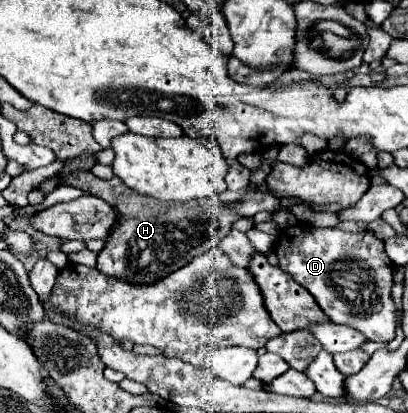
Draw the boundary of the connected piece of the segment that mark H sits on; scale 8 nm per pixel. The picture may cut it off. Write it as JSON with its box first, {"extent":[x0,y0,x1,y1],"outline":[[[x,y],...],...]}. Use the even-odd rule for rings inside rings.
{"extent":[55,171,241,283],"outline":[[[73,171],[69,175],[57,173],[55,177],[57,185],[77,187],[113,205],[117,223],[105,239],[105,247],[99,253],[97,267],[103,269],[105,275],[121,277],[131,283],[153,283],[159,277],[181,269],[193,257],[217,247],[221,239],[231,231],[233,221],[241,219],[241,215],[233,213],[219,197],[189,203],[163,203],[153,201],[153,197],[131,193],[131,189],[125,189],[125,185],[121,185],[119,177],[103,181],[89,171]]]}

